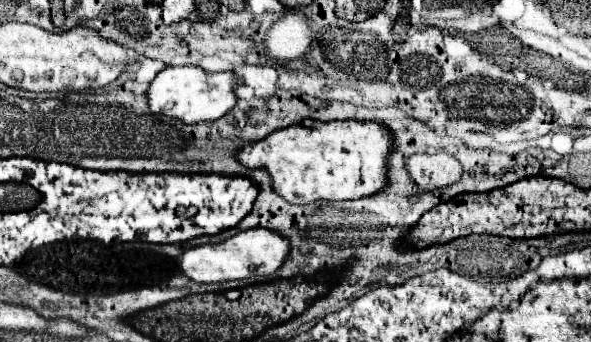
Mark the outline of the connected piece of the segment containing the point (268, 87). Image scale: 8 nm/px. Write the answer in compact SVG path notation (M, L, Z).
M243 65L233 69L237 75L237 83L251 85L257 97L271 97L277 91L279 73L271 65Z

